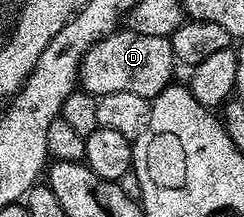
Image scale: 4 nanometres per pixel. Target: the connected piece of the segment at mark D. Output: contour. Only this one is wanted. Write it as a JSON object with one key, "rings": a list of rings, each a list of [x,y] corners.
{"rings":[[[116,30],[101,42],[92,46],[83,55],[83,64],[79,68],[79,84],[82,91],[98,98],[105,94],[141,94],[141,98],[154,100],[161,90],[173,83],[171,76],[177,69],[173,46],[166,36],[137,34],[130,30]]]}

